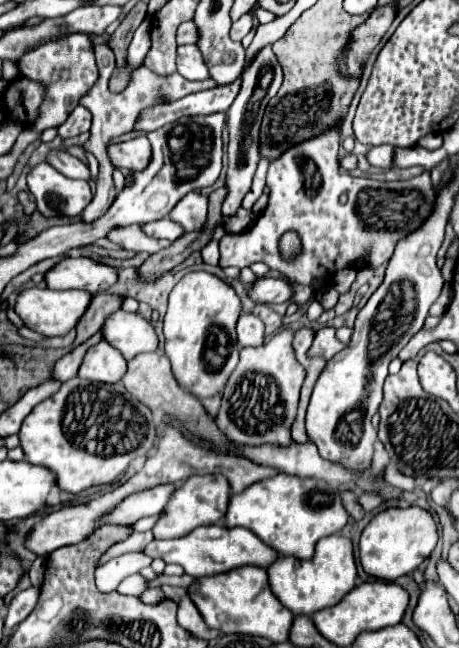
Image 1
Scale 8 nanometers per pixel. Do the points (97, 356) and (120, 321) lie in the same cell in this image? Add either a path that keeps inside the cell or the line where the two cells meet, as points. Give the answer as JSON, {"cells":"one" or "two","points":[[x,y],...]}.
{"cells":"two","points":[[104,341],[109,342],[111,346],[117,348],[117,350],[119,350],[119,352],[123,354],[125,360],[127,361]]}

